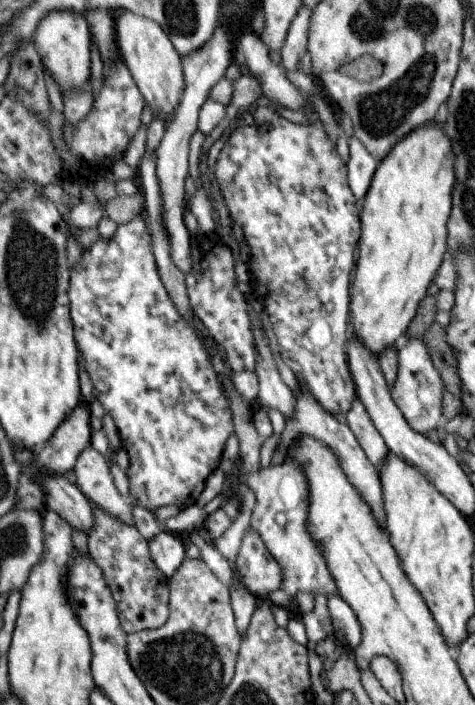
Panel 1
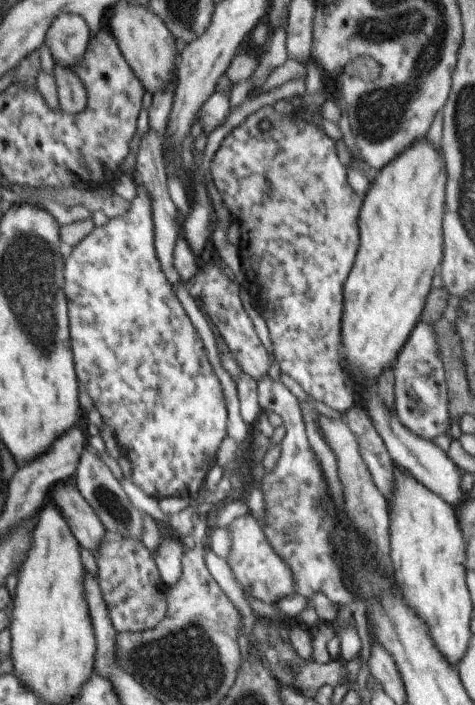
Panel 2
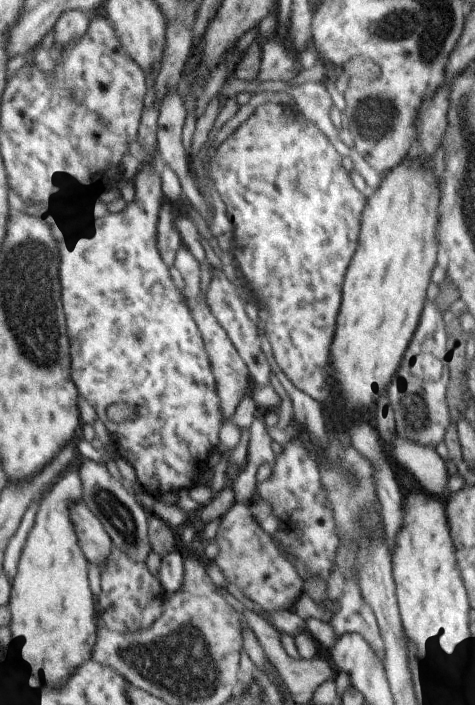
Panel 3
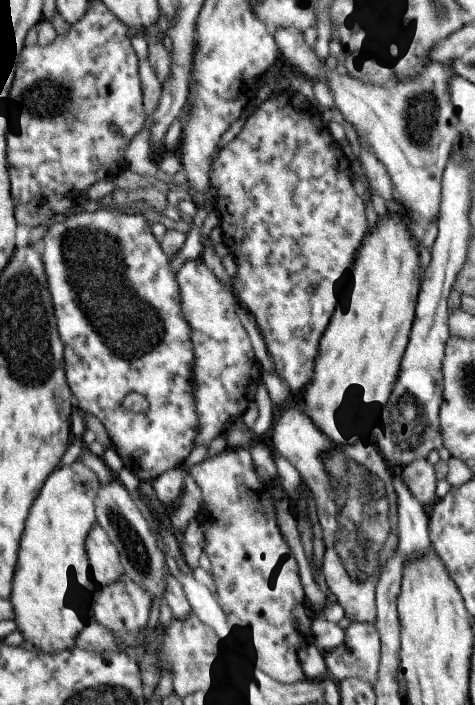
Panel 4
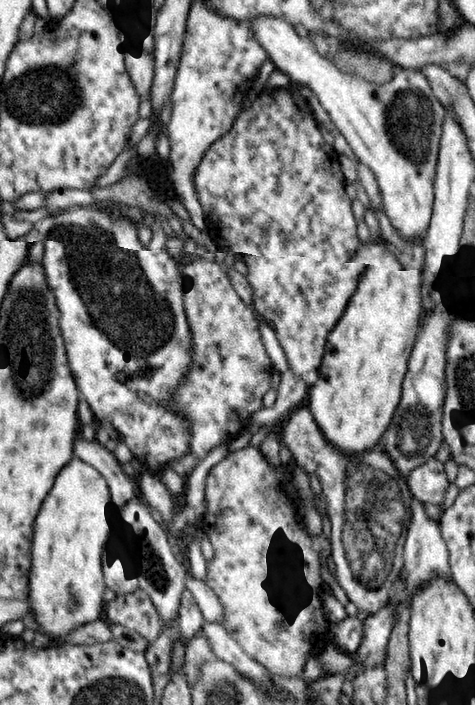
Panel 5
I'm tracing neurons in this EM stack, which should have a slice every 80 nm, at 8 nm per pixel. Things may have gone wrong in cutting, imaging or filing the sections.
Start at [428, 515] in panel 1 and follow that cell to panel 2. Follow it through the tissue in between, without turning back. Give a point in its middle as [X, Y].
[427, 551]

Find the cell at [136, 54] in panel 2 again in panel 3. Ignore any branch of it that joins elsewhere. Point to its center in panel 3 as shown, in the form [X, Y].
[141, 30]

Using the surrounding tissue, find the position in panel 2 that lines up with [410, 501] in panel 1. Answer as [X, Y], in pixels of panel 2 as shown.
[410, 501]

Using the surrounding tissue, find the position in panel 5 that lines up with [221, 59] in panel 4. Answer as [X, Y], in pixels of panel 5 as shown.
[211, 59]

